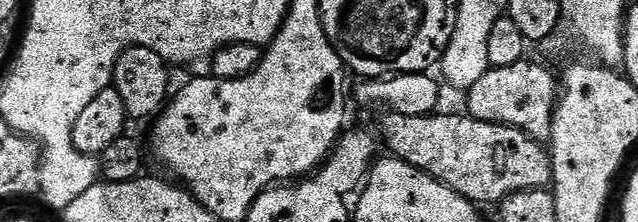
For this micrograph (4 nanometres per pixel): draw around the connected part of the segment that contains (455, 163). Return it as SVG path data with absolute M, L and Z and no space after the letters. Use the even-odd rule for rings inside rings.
M434 112L423 116L382 113L379 138L384 149L386 146L389 149L386 151L392 157L402 158L407 164L427 172L427 176L447 184L447 188L459 192L459 196L474 204L482 204L481 202L499 204L508 194L539 190L550 185L553 176L551 154L538 139L528 138L523 131L515 129L514 126L503 126L500 122L480 122L477 118L470 118L464 113L461 113L462 115L441 113Z

